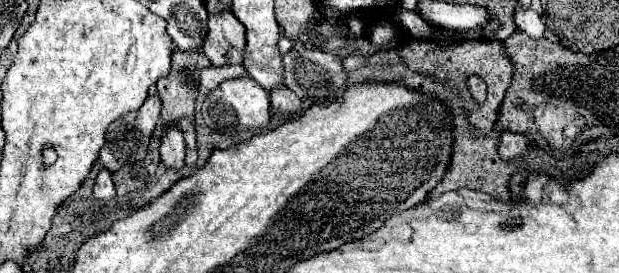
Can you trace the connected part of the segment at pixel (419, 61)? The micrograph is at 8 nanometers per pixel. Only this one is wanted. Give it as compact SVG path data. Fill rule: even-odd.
M485 40L485 42L461 42L455 44L453 48L439 48L435 42L407 42L405 46L399 48L405 64L411 70L417 72L427 72L433 76L439 76L441 80L453 80L451 86L459 88L461 98L463 98L463 106L469 114L469 122L475 126L475 130L479 132L489 132L489 128L495 124L497 120L497 108L511 84L511 78L515 74L515 66L511 64L511 58L505 54L505 46L501 40ZM469 76L481 76L487 82L487 100L483 104L477 104L467 90L467 78Z

